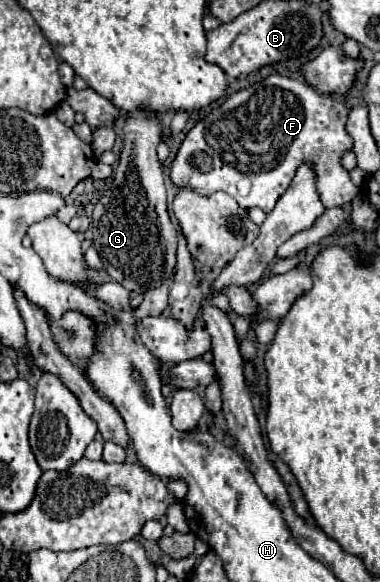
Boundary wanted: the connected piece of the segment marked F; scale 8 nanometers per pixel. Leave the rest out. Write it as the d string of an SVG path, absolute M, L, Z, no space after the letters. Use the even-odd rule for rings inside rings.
M272 74L266 80L230 94L216 110L212 110L186 134L170 166L170 178L180 188L194 188L200 194L222 190L236 198L242 208L258 206L264 212L270 212L274 202L286 192L286 186L290 186L298 166L302 162L314 162L314 170L318 170L318 196L322 198L324 208L350 204L358 194L358 188L350 180L348 170L342 170L340 162L342 154L352 150L352 138L346 134L346 118L348 108L344 102L316 92L302 80Z

